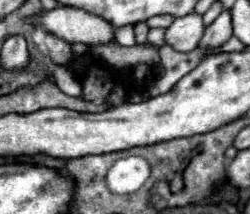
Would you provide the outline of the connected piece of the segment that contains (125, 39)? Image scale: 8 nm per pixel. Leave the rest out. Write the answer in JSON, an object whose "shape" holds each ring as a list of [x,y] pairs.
{"shape":[[[116,28],[116,30],[114,30],[116,42],[118,42],[120,46],[136,46],[134,34],[132,34],[132,32],[126,32],[126,30],[132,30],[132,28]]]}

